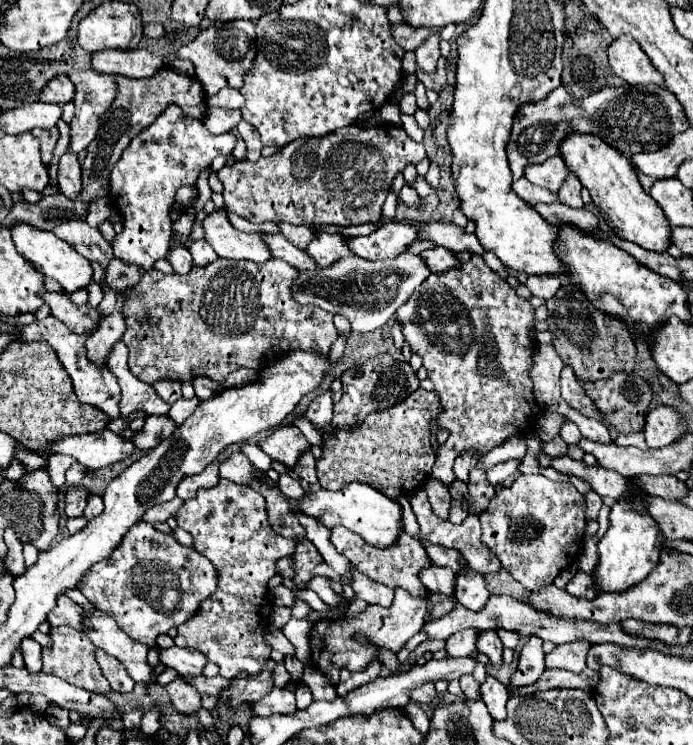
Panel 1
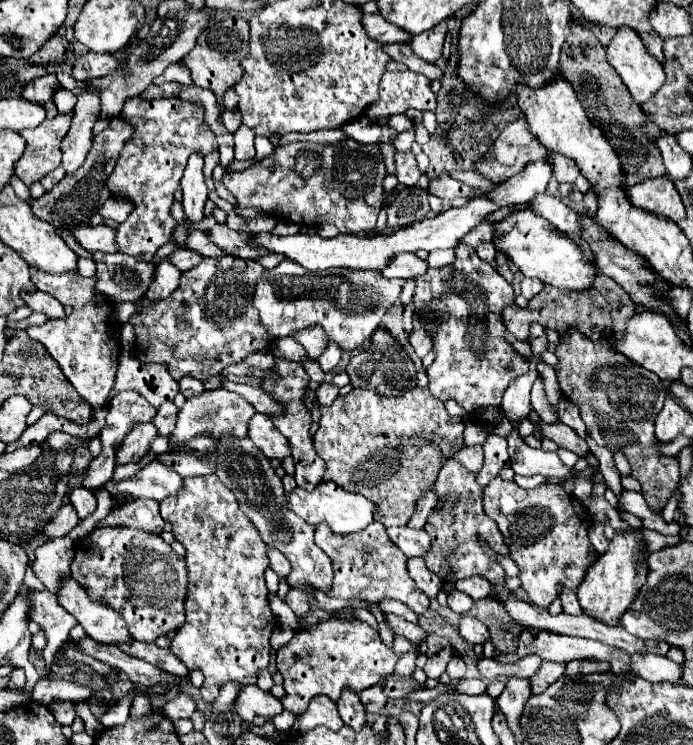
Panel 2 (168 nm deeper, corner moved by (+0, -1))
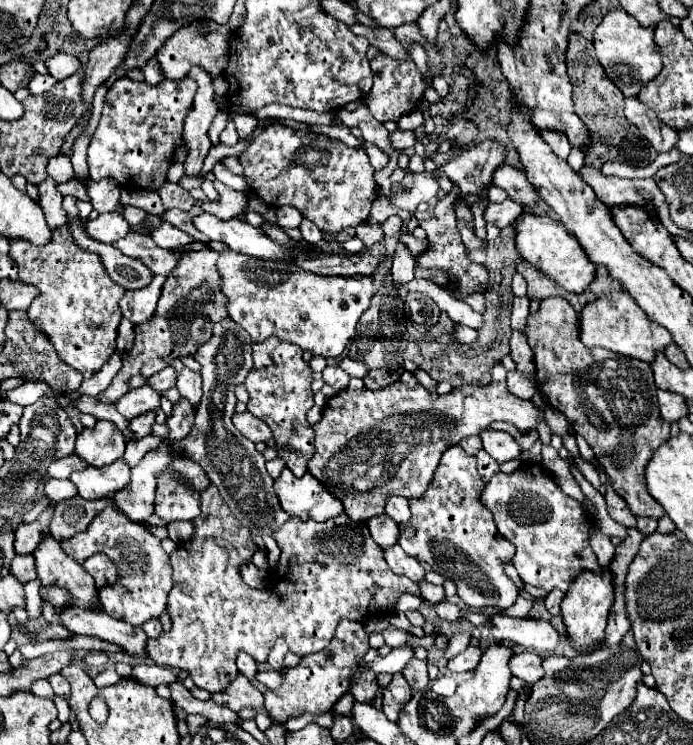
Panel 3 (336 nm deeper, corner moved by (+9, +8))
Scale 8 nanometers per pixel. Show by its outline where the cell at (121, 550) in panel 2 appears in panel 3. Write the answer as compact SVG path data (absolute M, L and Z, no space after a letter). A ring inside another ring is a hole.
M104 509L100 511L94 521L88 525L86 531L74 535L60 543L66 555L76 559L76 563L84 563L96 551L102 551L120 567L120 579L112 587L104 587L100 591L102 609L130 625L142 625L148 619L158 619L166 611L168 591L172 589L172 567L168 553L160 547L160 539L146 533L146 529L134 521L130 521L118 509Z

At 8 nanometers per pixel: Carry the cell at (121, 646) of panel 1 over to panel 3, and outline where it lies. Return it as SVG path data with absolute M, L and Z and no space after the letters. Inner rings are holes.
M52 535L42 539L34 551L34 557L42 587L64 587L68 595L72 595L72 605L92 611L102 609L92 575L88 575L82 565L70 559Z

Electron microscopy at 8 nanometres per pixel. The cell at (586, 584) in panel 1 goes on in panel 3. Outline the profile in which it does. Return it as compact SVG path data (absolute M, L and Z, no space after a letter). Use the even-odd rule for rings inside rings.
M552 589L552 591L546 595L544 603L546 603L546 609L548 609L552 615L560 615L560 603L562 603L562 597L564 597L564 593L558 591L558 589Z

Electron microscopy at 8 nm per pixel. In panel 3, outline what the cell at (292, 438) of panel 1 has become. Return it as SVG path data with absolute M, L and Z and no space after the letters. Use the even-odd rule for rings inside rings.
M250 411L236 413L234 419L232 419L232 423L234 423L234 427L236 427L244 437L248 437L248 439L254 441L254 443L272 439L272 431L270 431L270 427L268 427L262 419L256 419Z

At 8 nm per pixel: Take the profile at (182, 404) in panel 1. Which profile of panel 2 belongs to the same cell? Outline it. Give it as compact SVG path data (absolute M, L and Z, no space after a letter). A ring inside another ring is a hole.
M165 402L165 404L159 406L159 410L157 410L157 414L155 414L155 418L151 422L153 422L153 426L157 428L157 432L161 436L169 436L173 432L177 412L179 410L177 410L177 406L173 402Z

